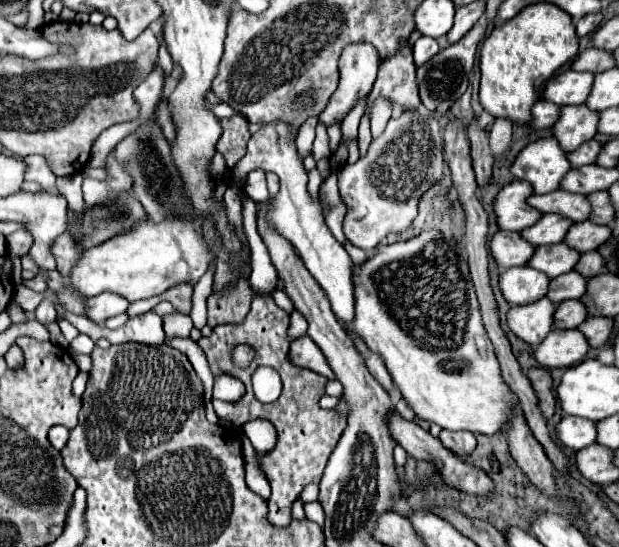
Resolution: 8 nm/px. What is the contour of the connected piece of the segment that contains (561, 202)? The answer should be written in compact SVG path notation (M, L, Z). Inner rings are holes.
M562 189L554 191L554 193L546 193L546 195L530 195L528 201L540 213L556 213L574 223L586 221L590 215L590 203L586 199L586 195L568 193Z

